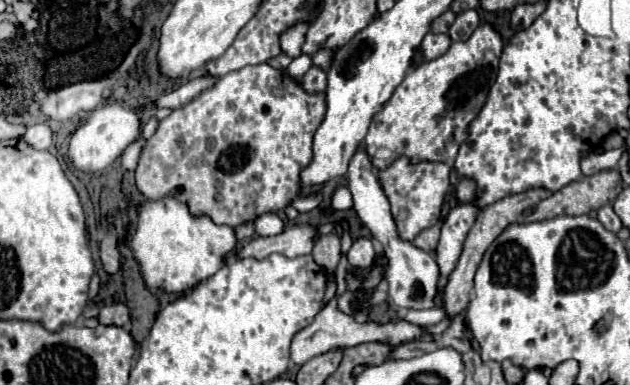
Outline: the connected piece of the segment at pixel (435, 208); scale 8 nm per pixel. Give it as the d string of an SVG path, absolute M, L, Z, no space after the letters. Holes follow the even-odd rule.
M406 157L396 159L388 169L380 171L380 183L382 189L392 205L392 215L396 219L398 235L402 241L414 241L422 229L432 227L440 219L442 201L450 183L450 167L446 163L416 163L412 165ZM400 215L406 215L404 219L398 219Z

